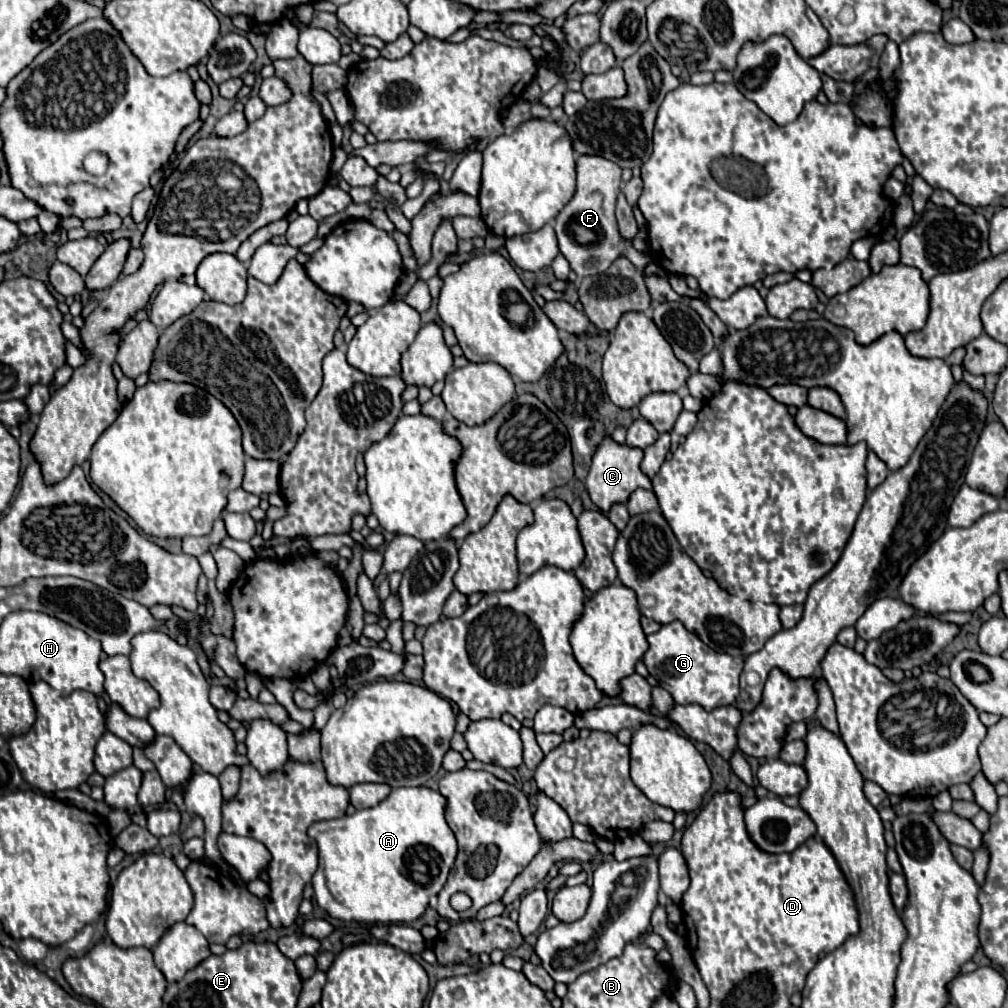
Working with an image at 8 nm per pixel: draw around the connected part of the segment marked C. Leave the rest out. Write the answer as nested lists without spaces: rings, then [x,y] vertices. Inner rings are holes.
[[[612,437],[602,439],[602,443],[594,451],[592,465],[590,465],[590,471],[588,471],[588,477],[586,477],[586,489],[590,493],[590,499],[596,503],[596,507],[600,511],[608,513],[612,503],[626,503],[626,499],[630,497],[630,493],[636,487],[652,489],[650,479],[640,471],[642,455],[644,453],[638,447],[628,447],[628,445],[616,443]]]

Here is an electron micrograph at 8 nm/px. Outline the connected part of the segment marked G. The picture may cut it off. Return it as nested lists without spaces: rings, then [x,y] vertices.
[[[672,621],[660,627],[660,631],[648,635],[648,651],[642,661],[648,667],[648,673],[658,679],[660,687],[664,687],[678,705],[700,705],[706,711],[730,705],[736,701],[740,685],[740,673],[744,659],[728,653],[718,653],[710,649],[706,643],[698,639],[698,635],[686,631],[680,621]]]

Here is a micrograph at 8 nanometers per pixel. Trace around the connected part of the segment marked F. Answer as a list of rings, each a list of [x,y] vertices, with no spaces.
[[[578,155],[576,157],[576,193],[570,203],[558,213],[554,219],[554,231],[558,235],[560,253],[568,259],[570,269],[582,279],[588,275],[598,275],[610,267],[610,263],[618,257],[630,259],[630,263],[642,271],[650,261],[640,255],[628,239],[624,239],[618,231],[618,223],[614,217],[616,195],[620,191],[620,173],[622,169],[608,159],[596,155]]]

